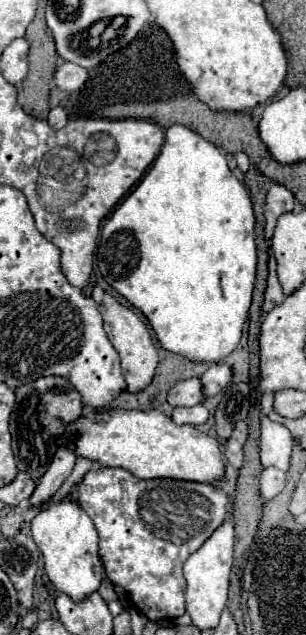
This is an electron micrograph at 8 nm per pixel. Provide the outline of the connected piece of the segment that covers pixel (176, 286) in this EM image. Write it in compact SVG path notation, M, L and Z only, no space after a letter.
M168 127L162 151L148 175L106 219L96 261L102 277L146 315L162 349L196 363L216 363L228 357L240 343L252 301L256 245L248 191L232 175L224 153L188 127Z

